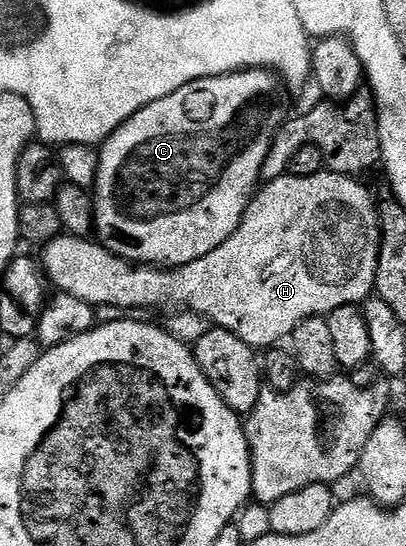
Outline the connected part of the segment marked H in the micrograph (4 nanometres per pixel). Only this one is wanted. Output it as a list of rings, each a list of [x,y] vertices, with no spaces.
[[[326,170],[315,173],[311,177],[297,177],[288,174],[276,180],[268,180],[252,196],[249,206],[243,215],[242,222],[239,223],[237,230],[227,241],[221,246],[217,246],[217,250],[205,254],[205,258],[197,258],[191,264],[183,264],[179,268],[164,270],[154,266],[136,266],[130,260],[113,254],[104,244],[100,244],[94,239],[86,236],[72,236],[70,234],[58,236],[50,240],[48,244],[42,245],[41,252],[43,252],[43,256],[41,255],[41,263],[44,272],[47,274],[48,281],[58,291],[65,294],[73,294],[73,298],[81,298],[81,302],[89,302],[96,309],[101,306],[117,306],[124,310],[159,307],[175,308],[171,310],[190,309],[190,311],[196,312],[198,316],[203,317],[204,320],[210,322],[214,327],[224,328],[233,334],[237,334],[237,338],[241,338],[241,342],[245,342],[250,348],[270,350],[280,342],[286,341],[290,337],[291,331],[301,322],[305,322],[314,316],[327,318],[331,315],[331,312],[339,307],[362,305],[375,292],[375,279],[377,278],[377,266],[379,265],[379,247],[383,237],[383,225],[379,223],[379,204],[377,200],[371,197],[371,192],[365,185],[359,183],[363,182],[360,182],[354,176],[342,176],[336,172],[328,172]]]

